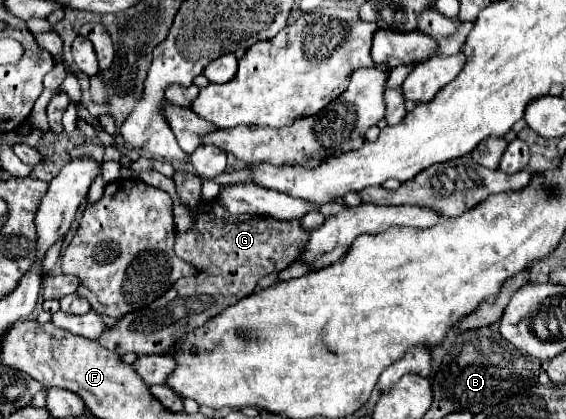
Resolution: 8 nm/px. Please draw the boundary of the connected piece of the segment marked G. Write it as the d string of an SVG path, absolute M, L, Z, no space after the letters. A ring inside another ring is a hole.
M178 171L172 179L176 183L182 205L188 207L192 217L192 227L188 231L176 233L174 249L178 257L192 261L202 273L176 281L172 289L158 301L150 303L150 307L120 317L116 325L106 329L96 339L104 349L116 351L118 355L152 355L170 351L180 337L204 325L208 319L238 303L242 297L252 295L262 277L280 273L282 269L296 263L306 247L308 231L300 225L300 221L278 221L270 217L242 215L234 217L224 213L222 201L202 199L202 179L198 175Z

